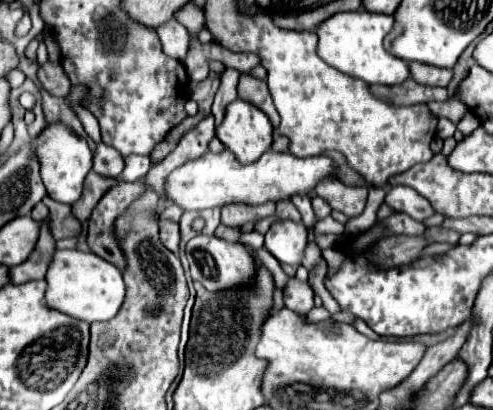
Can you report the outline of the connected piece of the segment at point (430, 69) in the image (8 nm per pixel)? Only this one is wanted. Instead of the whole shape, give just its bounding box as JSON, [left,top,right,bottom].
[409,62,451,86]

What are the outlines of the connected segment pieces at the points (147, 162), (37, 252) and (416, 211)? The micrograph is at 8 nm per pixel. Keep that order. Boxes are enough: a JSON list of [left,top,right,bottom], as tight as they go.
[[121,156,151,182],[9,216,55,284],[385,186,433,222]]

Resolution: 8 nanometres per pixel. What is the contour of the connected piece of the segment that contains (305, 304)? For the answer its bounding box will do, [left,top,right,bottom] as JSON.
[283,278,313,314]

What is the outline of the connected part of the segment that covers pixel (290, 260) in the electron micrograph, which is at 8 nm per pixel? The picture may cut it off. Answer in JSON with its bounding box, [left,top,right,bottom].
[265,220,307,264]

